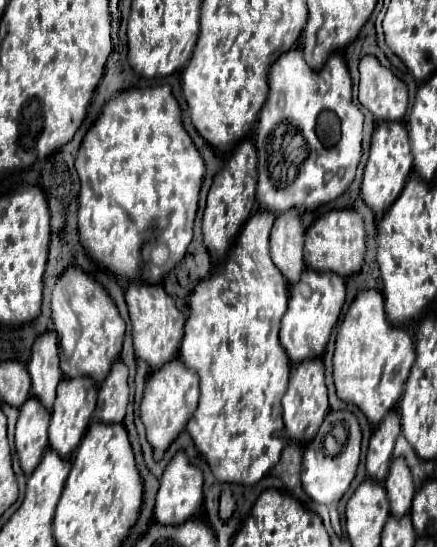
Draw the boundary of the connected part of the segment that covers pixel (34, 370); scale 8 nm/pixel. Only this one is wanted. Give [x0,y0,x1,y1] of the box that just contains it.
[28,330,62,410]

